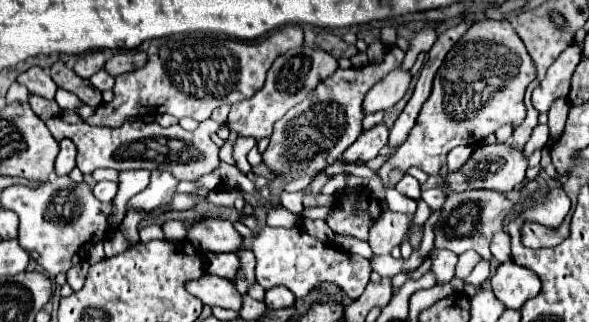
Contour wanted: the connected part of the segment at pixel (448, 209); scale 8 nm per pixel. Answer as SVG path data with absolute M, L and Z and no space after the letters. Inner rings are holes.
M470 189L470 191L462 191L462 193L452 191L442 207L440 221L434 227L434 231L436 231L434 245L440 249L450 249L456 255L460 255L468 249L474 249L484 259L490 259L492 257L490 239L496 231L502 231L502 221L512 211L512 207L514 207L514 203L504 193L498 193L498 191L490 191L490 189Z

